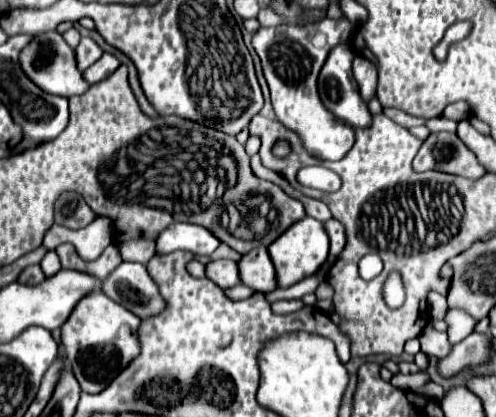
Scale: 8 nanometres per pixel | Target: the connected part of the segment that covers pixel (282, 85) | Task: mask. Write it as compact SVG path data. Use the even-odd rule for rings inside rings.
M321 20L311 26L295 26L295 24L285 24L285 26L275 26L275 28L261 28L253 36L253 48L261 58L265 80L271 90L271 102L277 120L289 128L291 132L297 132L303 148L319 158L319 160L341 160L355 142L355 128L339 120L331 110L325 108L325 104L319 98L317 90L317 78L319 72L329 56L329 52L335 46L329 46L327 42L343 42L343 38L335 38L335 34L327 36L331 28L335 26L335 20ZM323 32L325 34L325 44L317 46L313 42L315 34Z

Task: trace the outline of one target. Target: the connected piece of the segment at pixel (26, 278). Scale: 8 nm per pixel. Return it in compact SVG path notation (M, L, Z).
M29 266L29 268L25 268L23 272L21 272L21 276L19 276L19 284L27 284L27 286L37 286L37 284L41 284L45 280L45 274L43 274L43 270L39 268L39 266Z

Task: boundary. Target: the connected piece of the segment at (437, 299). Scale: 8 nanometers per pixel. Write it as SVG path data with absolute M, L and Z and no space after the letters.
M429 292L429 316L441 320L447 310L447 300L439 292Z

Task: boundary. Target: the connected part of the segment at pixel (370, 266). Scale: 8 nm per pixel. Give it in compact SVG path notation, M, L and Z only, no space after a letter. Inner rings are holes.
M368 254L360 260L359 274L365 280L375 278L382 271L382 260L378 254Z

